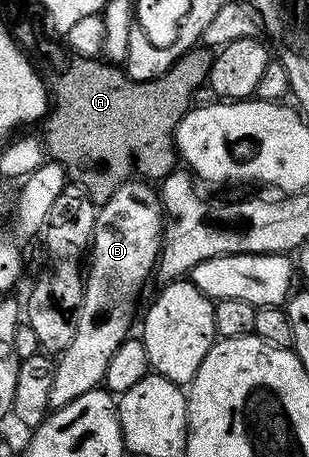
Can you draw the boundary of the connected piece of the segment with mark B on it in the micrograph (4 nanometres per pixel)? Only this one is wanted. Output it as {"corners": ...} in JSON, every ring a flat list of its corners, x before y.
{"corners":[[130,181,119,185,119,189,115,189,115,193,111,193,111,197,100,204,97,209,97,220,93,226,93,237,91,240,91,255,93,251,93,260,88,260,87,274,84,276,85,281,85,296,83,297,83,309,79,313,79,329,75,329,75,341,71,341,71,345,67,345,67,349,60,352,59,358,55,363,55,382,51,384,51,401,50,408,56,409,67,405,71,401,75,401,75,397,83,397,83,393,88,391,96,391,104,384,105,374,107,373,107,364,111,361,111,357,115,357,115,353,121,348,122,343,130,338,131,331,129,326,133,323,133,314,137,311,137,294,145,287,145,282,148,281,149,275,154,274,157,266,157,260,161,258,161,240,163,238,163,208,156,190,153,191,148,182,145,181]]}

